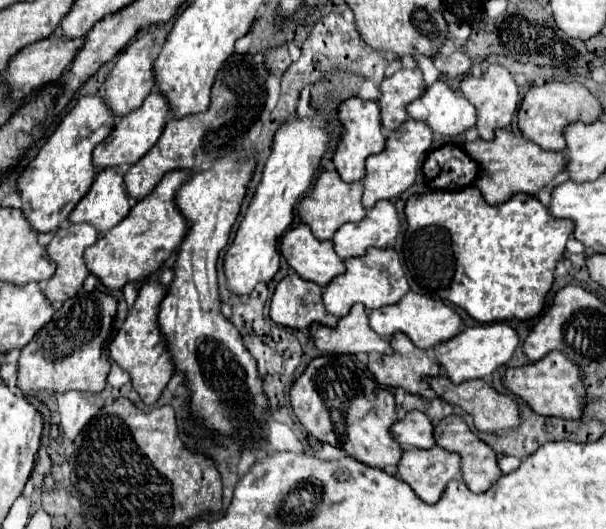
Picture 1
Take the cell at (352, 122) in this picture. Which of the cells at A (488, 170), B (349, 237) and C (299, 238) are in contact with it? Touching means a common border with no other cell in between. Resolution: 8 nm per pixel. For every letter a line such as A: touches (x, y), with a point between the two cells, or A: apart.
A: apart
B: apart
C: apart

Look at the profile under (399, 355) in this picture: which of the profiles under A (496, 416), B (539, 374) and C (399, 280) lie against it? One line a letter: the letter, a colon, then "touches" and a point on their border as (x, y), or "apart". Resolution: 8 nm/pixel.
A: touches (429, 382)
B: apart
C: apart

